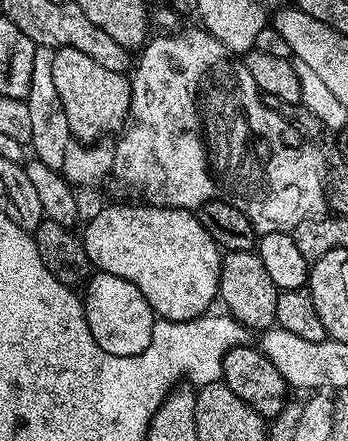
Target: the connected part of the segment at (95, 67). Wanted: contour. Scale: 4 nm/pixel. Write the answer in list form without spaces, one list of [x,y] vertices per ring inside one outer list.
[[[73,47],[56,49],[53,55],[53,84],[57,87],[57,95],[61,95],[61,107],[65,111],[65,119],[69,119],[69,131],[76,141],[94,143],[100,139],[110,138],[118,134],[128,124],[131,116],[131,83],[127,73],[109,71],[97,63],[97,59],[89,59],[82,51]]]

